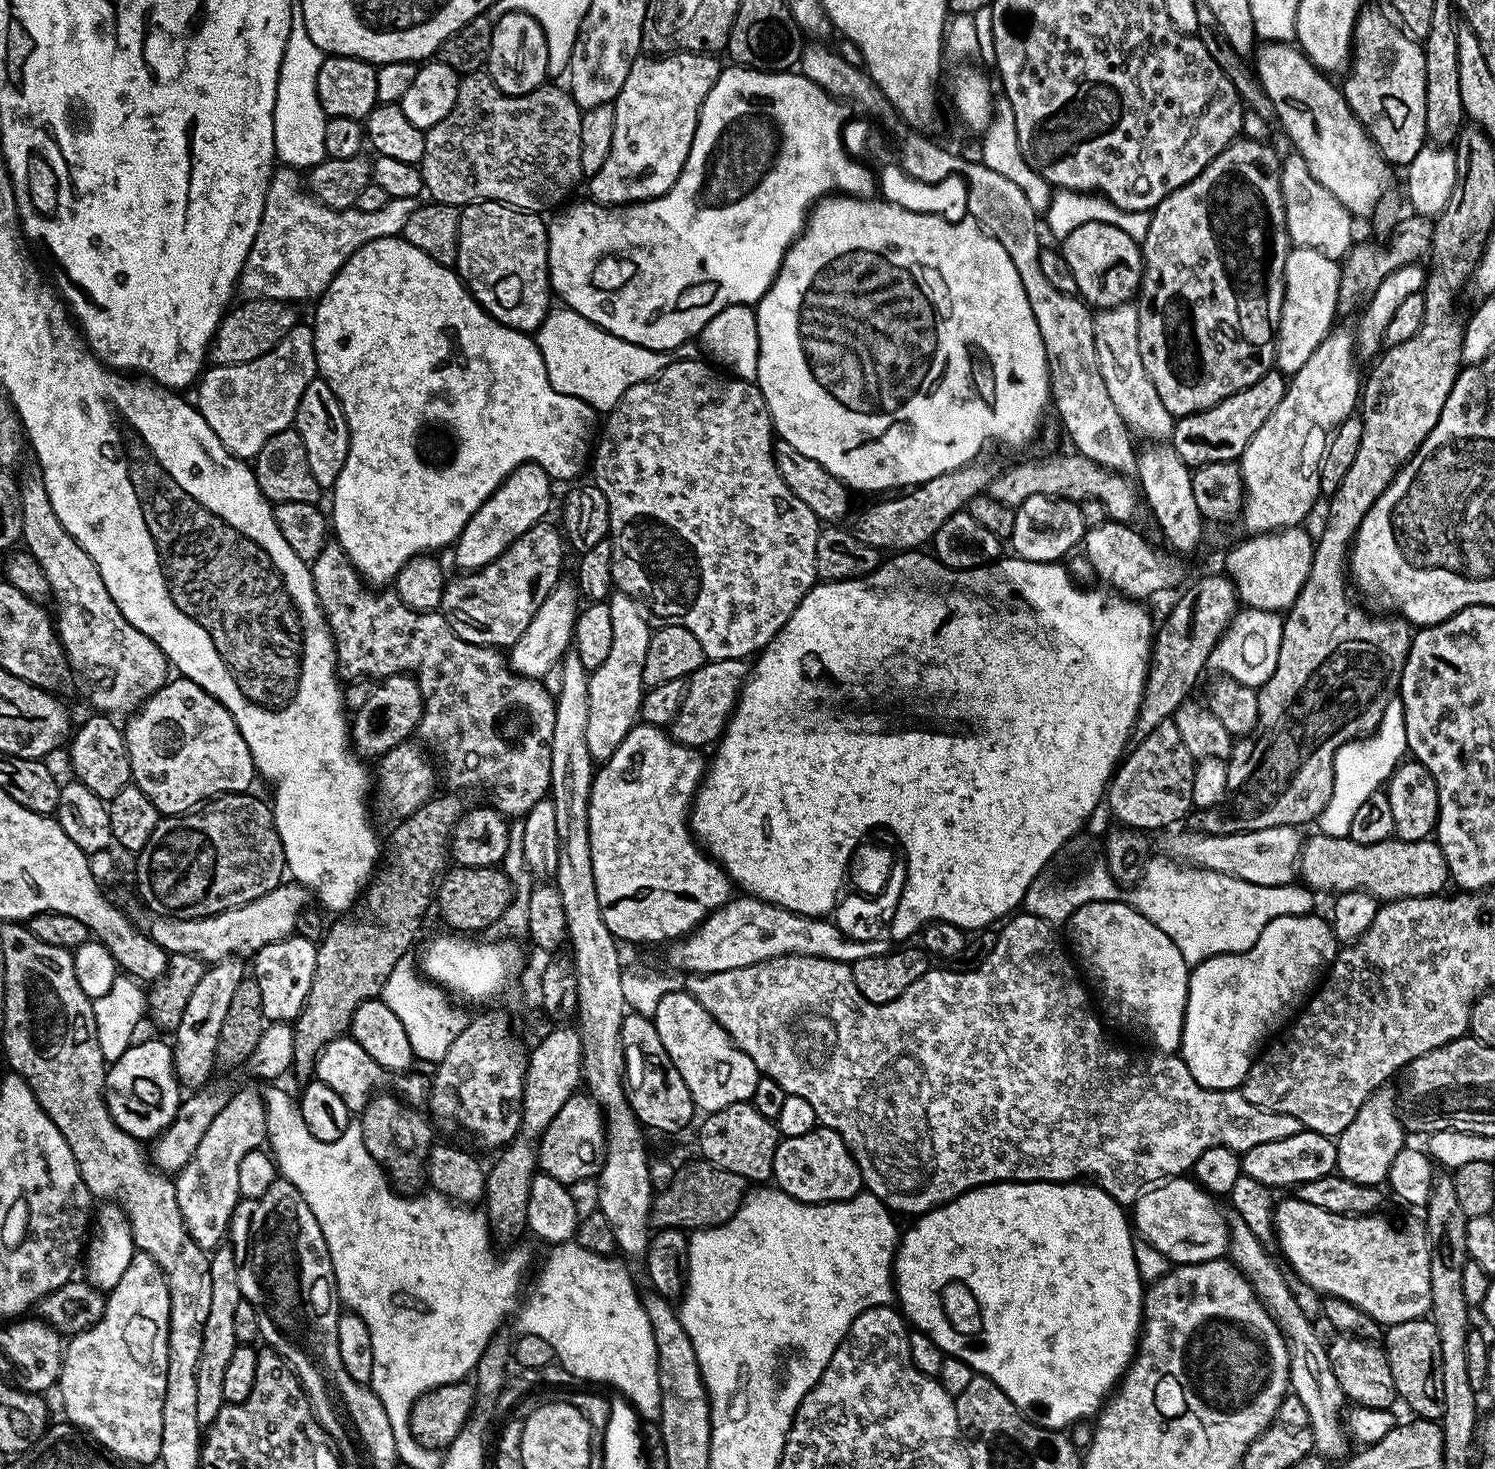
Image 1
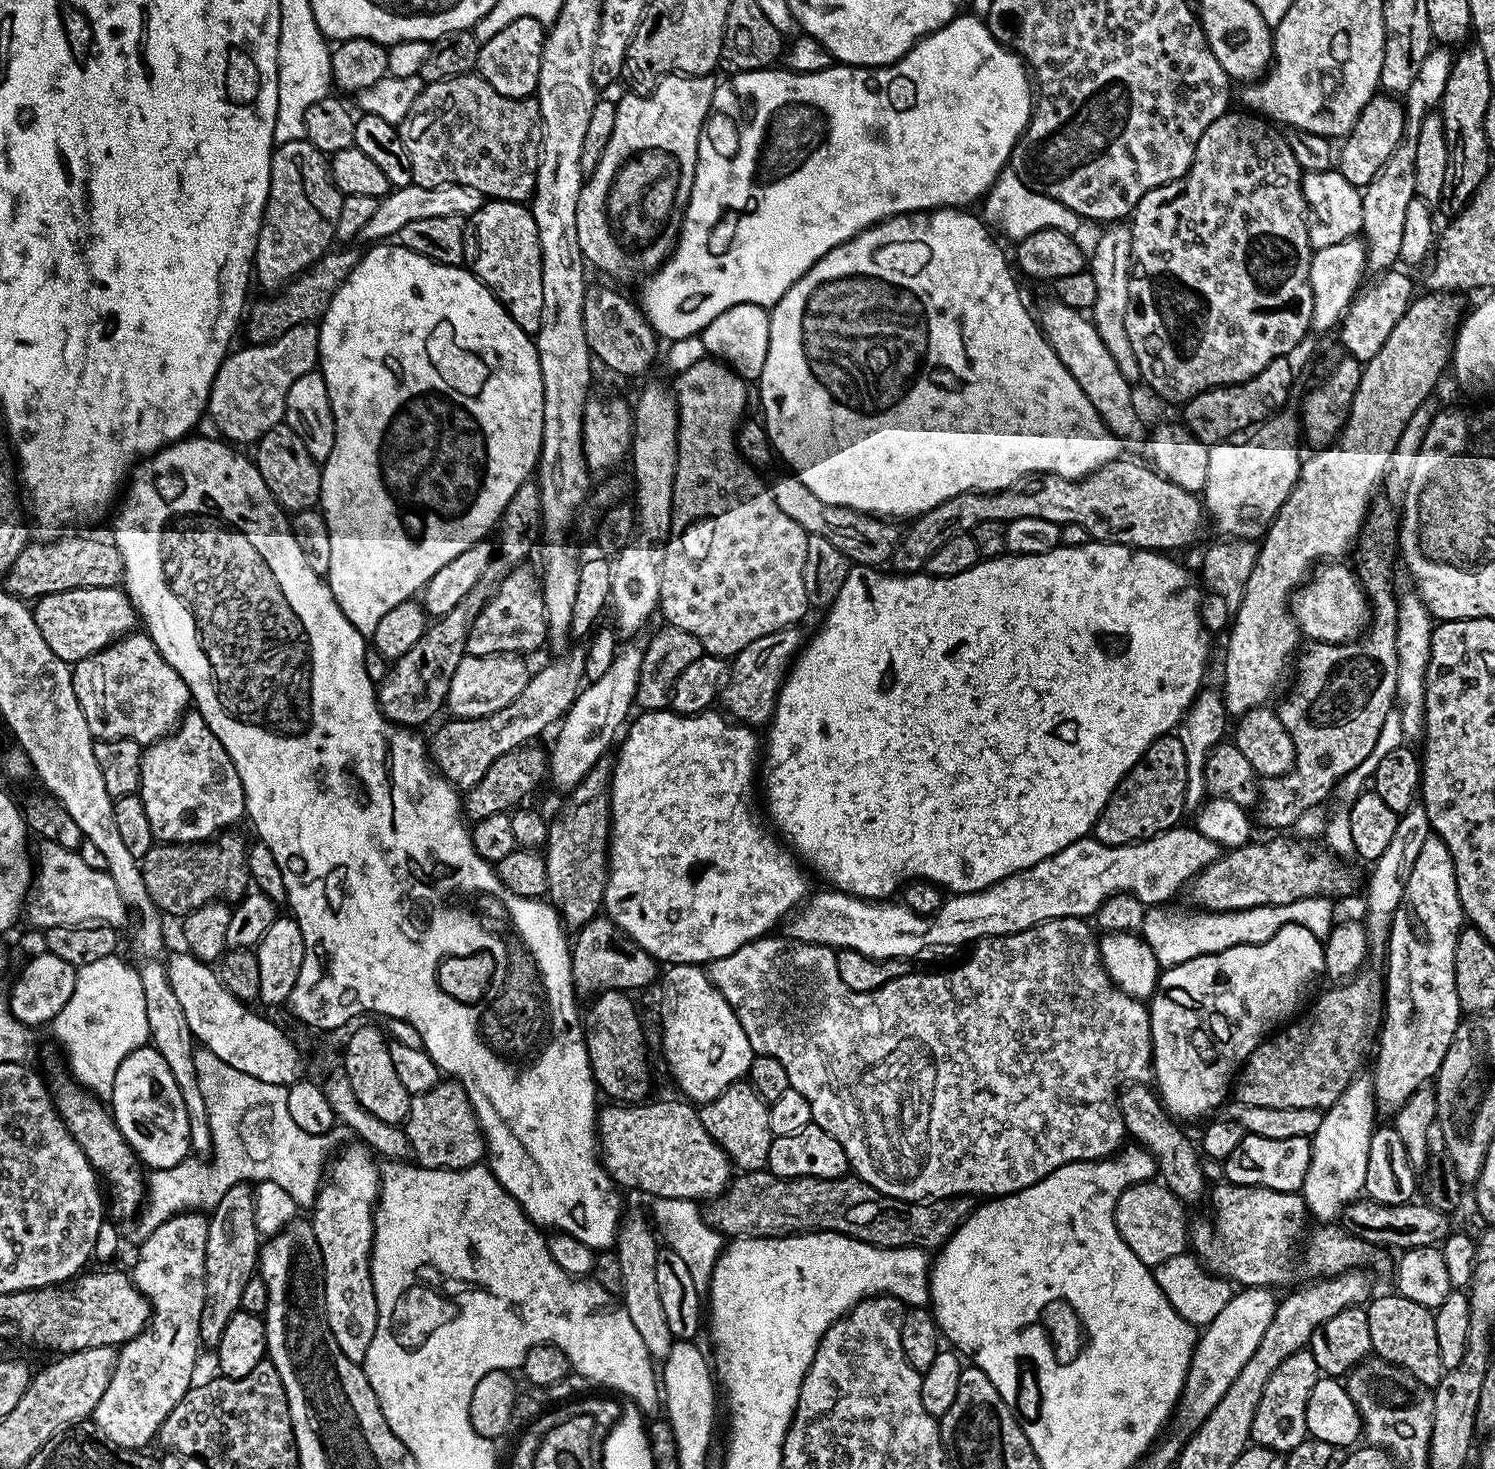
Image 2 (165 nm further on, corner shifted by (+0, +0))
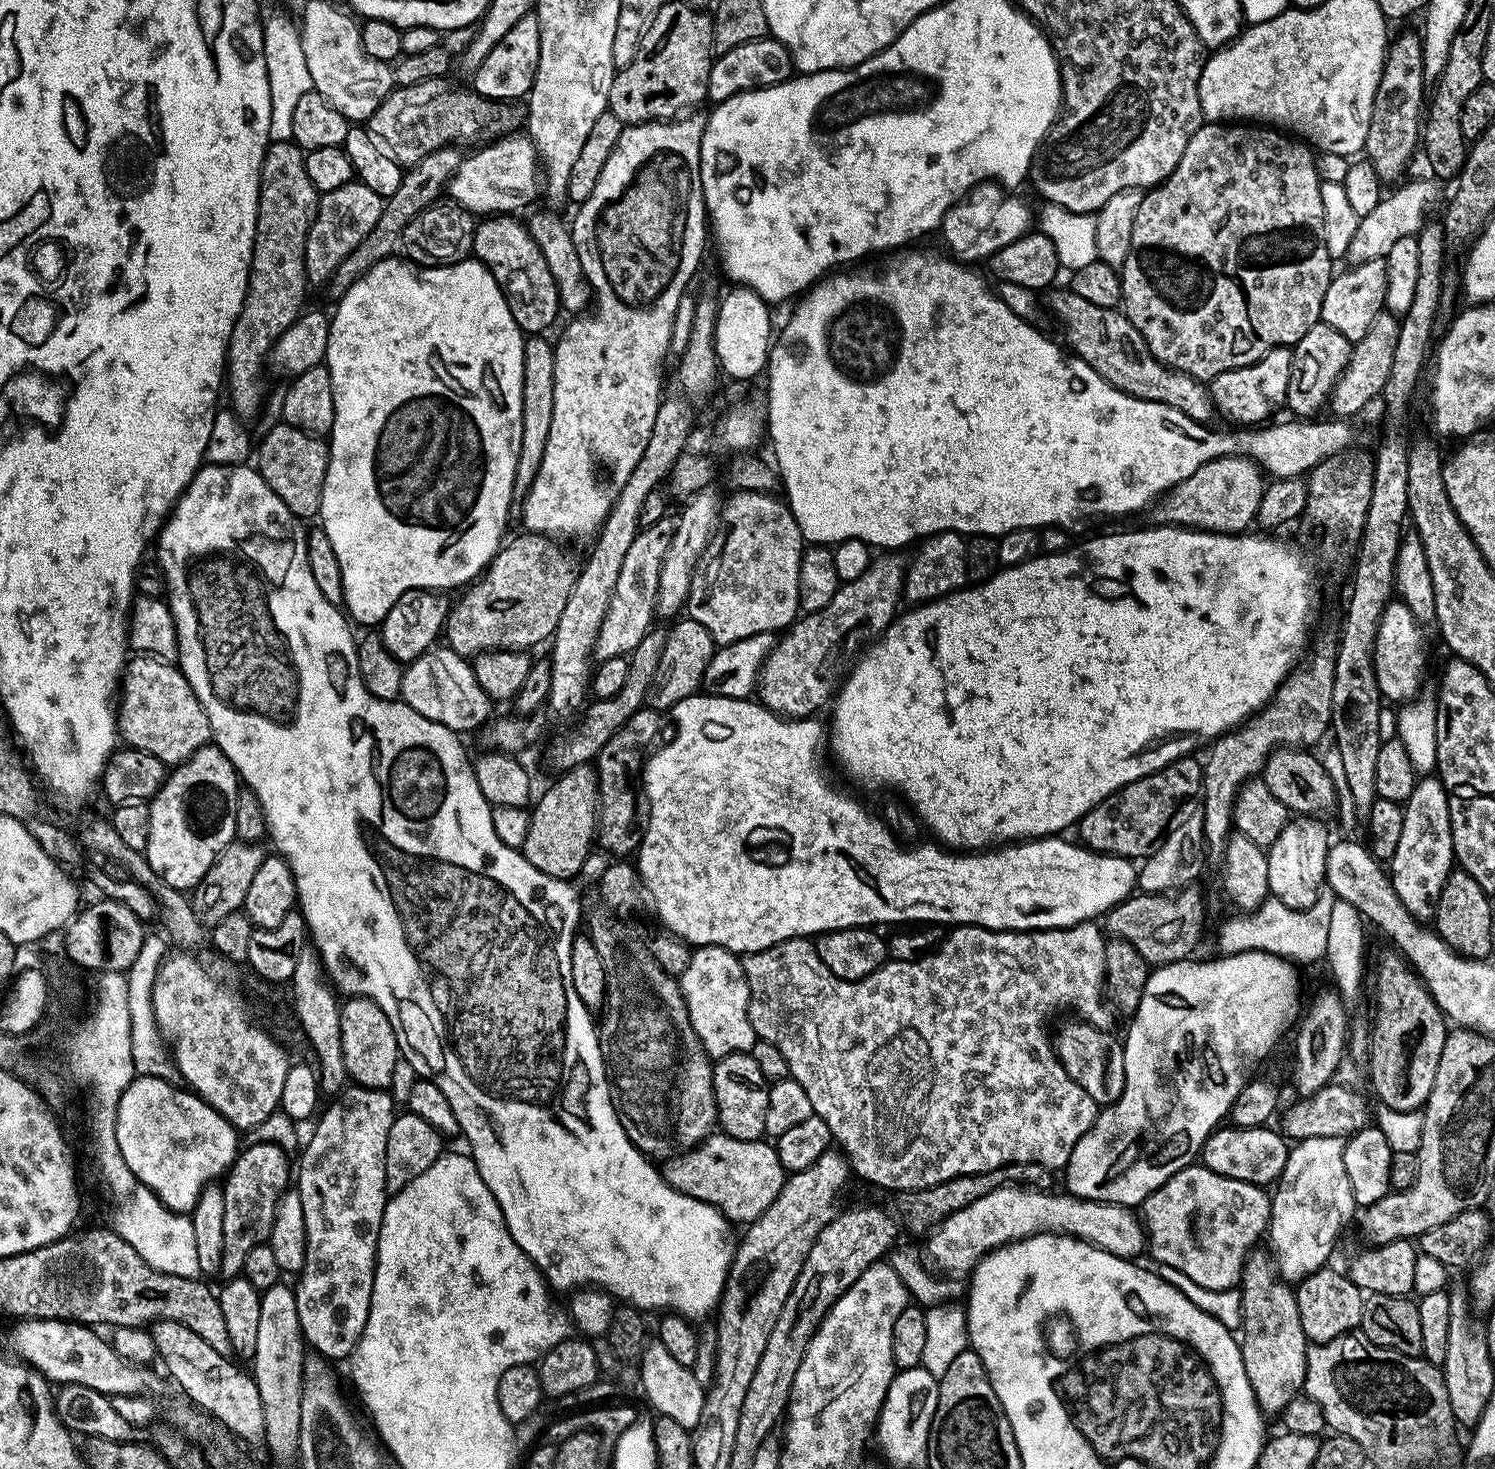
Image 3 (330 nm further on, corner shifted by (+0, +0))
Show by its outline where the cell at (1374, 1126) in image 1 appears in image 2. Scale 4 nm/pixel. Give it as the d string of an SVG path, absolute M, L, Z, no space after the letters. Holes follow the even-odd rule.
M1430 835L1414 862L1410 882L1406 882L1406 894L1402 894L1402 902L1398 910L1394 910L1388 931L1388 976L1384 989L1382 1023L1378 1028L1380 1049L1376 1052L1376 1069L1370 1072L1376 1111L1383 1115L1385 1112L1388 1118L1395 1117L1396 1111L1410 1098L1410 1094L1425 1087L1437 1075L1454 1040L1455 1031L1458 1030L1462 1013L1458 1002L1458 986L1454 982L1454 950L1465 924L1466 917L1458 898L1454 858L1440 836Z

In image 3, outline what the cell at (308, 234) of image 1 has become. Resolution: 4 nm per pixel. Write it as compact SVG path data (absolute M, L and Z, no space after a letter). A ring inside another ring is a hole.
M509 134L488 142L481 152L476 152L472 157L461 159L458 170L448 180L446 189L451 203L460 204L473 214L516 214L519 208L524 208L536 195L542 192L542 172L538 167L538 153L532 142L531 136L527 134Z

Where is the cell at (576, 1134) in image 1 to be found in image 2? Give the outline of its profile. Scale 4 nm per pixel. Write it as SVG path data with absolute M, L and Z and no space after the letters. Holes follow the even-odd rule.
M679 1099L656 1100L653 1104L636 1102L631 1106L624 1102L612 1102L609 1108L599 1109L596 1117L598 1155L608 1175L621 1189L637 1188L645 1192L648 1198L676 1198L697 1202L707 1202L724 1195L733 1179L734 1165L714 1142L714 1138L706 1134L706 1126L702 1126L699 1111L687 1099Z

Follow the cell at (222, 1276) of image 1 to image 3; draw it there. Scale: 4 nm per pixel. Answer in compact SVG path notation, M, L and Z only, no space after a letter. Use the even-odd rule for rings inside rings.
M255 1143L248 1149L245 1147L237 1155L222 1184L226 1198L226 1214L222 1221L222 1262L219 1275L224 1278L241 1275L250 1250L267 1241L274 1226L276 1208L290 1188L289 1153L276 1144Z

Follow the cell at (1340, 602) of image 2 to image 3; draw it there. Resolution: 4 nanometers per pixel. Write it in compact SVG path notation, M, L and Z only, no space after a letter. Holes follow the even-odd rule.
M1392 598L1385 606L1377 626L1374 653L1377 684L1385 701L1411 702L1417 699L1421 691L1419 688L1424 680L1424 655L1428 652L1428 644L1420 628L1423 628L1421 621L1414 618L1403 600Z

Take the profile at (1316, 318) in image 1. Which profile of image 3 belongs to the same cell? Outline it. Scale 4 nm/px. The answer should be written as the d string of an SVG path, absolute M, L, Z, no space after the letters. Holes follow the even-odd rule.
M1427 179L1412 180L1409 184L1401 183L1401 188L1393 196L1385 195L1378 202L1378 206L1370 210L1370 214L1360 217L1360 225L1348 247L1347 259L1352 264L1361 264L1379 256L1387 257L1398 238L1417 235L1426 223L1427 212L1435 206L1436 199L1440 196L1440 188L1436 185L1439 183L1435 179Z

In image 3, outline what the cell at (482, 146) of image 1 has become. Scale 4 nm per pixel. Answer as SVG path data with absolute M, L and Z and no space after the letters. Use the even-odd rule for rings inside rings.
M441 78L426 80L422 87L419 84L393 87L378 110L374 110L367 120L368 132L401 166L414 165L439 148L465 146L485 138L501 138L519 133L525 127L526 112L523 107L512 102L488 100L468 86L451 88L448 82Z

